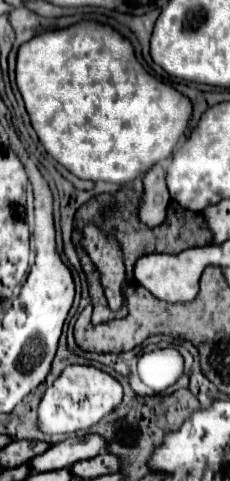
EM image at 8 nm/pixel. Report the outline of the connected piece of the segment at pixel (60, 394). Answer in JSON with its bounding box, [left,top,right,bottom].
[38,366,122,434]

